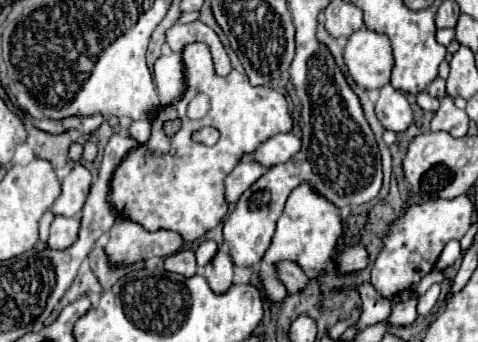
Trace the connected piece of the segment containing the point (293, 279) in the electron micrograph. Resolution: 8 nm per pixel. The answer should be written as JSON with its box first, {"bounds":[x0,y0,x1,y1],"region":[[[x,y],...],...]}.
{"bounds":[277,261,309,295],"region":[[[283,261],[281,265],[277,265],[277,273],[279,273],[281,281],[285,283],[285,287],[287,287],[289,295],[299,293],[299,291],[303,291],[303,289],[309,285],[307,275],[303,273],[303,269],[301,269],[297,263]]]}

